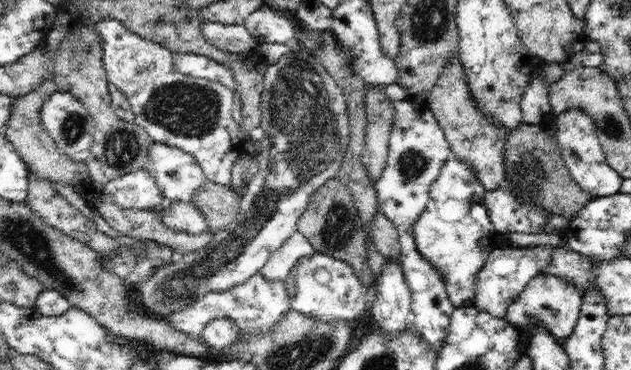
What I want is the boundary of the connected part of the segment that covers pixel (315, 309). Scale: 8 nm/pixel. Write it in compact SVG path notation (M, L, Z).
M316 252L301 257L295 269L295 294L289 299L291 309L316 316L319 320L359 318L366 310L366 291L351 265Z

